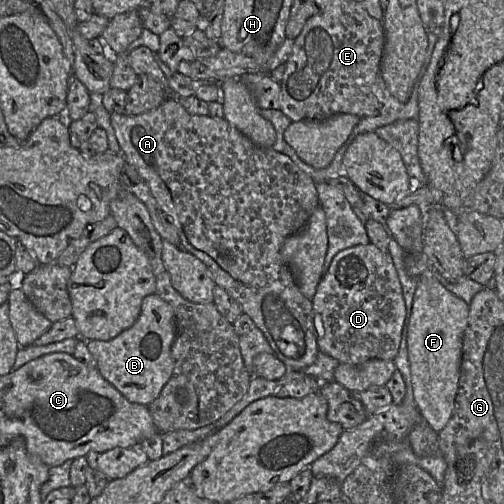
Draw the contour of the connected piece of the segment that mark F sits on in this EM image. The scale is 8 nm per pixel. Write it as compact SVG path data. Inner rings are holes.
M423 274L418 278L407 328L408 361L415 403L424 420L436 432L446 425L454 408L462 359L462 339L468 313L469 305L447 290L432 274Z

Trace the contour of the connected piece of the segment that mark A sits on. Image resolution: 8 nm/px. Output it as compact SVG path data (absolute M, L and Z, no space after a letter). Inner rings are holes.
M167 97L157 108L140 115L111 113L110 121L125 161L132 165L140 177L148 184L152 195L162 208L167 220L176 228L185 249L201 260L207 266L216 285L223 288L240 304L242 312L247 314L255 326L263 332L274 355L285 364L287 370L303 371L303 369L312 365L319 352L313 325L312 301L300 292L291 270L283 262L280 254L280 248L284 240L303 229L311 214L319 205L316 183L312 178L303 172L287 155L272 148L256 146L225 118L213 118L210 115L189 113L180 104L178 97Z

